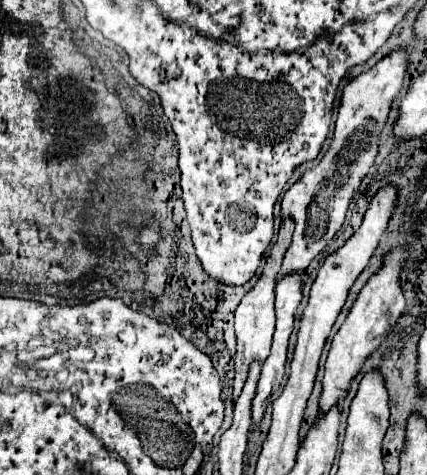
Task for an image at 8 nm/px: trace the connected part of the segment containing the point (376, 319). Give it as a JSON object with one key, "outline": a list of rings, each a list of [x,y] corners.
{"outline":[[[396,248],[392,254],[388,254],[384,258],[384,266],[376,272],[376,276],[372,276],[366,282],[366,286],[362,288],[356,304],[352,306],[352,310],[346,318],[346,322],[336,332],[328,360],[326,360],[324,384],[322,384],[322,394],[320,394],[320,416],[344,400],[344,396],[350,390],[350,382],[360,374],[364,362],[370,358],[372,352],[378,350],[382,340],[392,332],[396,320],[404,312],[406,300],[404,300],[398,276],[400,276],[406,256],[408,256],[406,248]]]}

